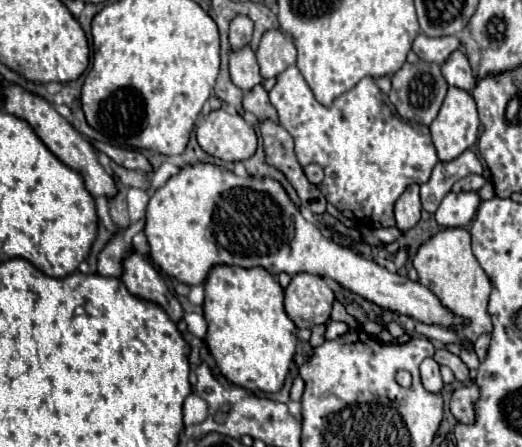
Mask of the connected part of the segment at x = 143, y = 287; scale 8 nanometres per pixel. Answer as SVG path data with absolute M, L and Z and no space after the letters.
M138 253L124 259L122 281L134 297L160 305L174 323L178 323L184 317L178 299L170 293L160 273L150 263L146 263Z

